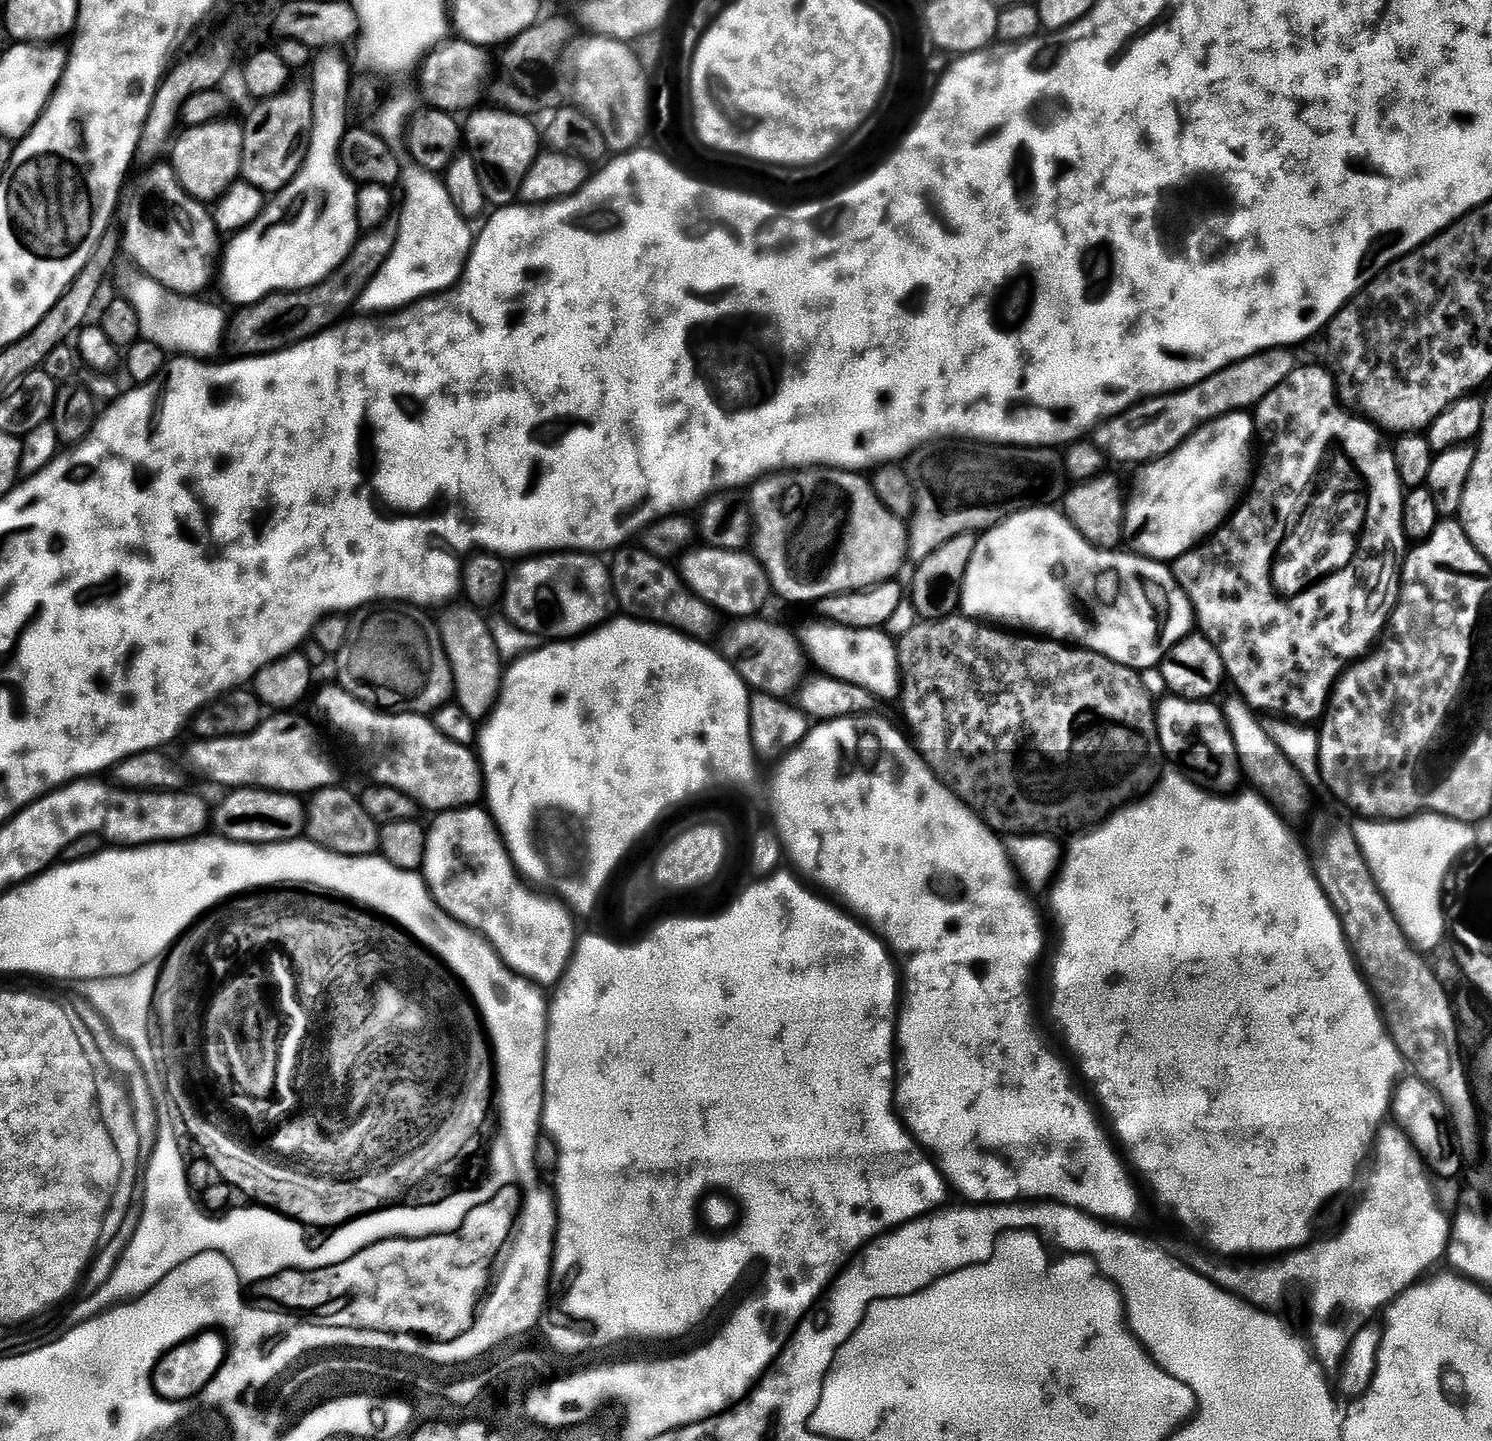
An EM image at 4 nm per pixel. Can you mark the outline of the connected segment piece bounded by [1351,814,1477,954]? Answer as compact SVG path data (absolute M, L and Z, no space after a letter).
M1421 814L1409 820L1365 820L1357 819L1351 825L1358 846L1374 874L1380 889L1384 891L1390 910L1398 918L1402 930L1415 948L1425 954L1439 946L1446 936L1446 916L1444 920L1444 883L1452 872L1452 867L1476 844L1476 831L1473 825L1455 820L1449 816Z

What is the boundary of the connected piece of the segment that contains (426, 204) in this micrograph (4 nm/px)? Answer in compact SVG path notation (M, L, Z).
M408 166L408 169L403 169L402 172L402 184L404 180L404 196L408 200L424 200L420 205L417 206L416 209L413 210L412 216L412 224L416 229L413 230L412 236L408 236L408 228L401 226L398 230L398 238L396 239L396 250L394 253L394 265L396 264L396 273L393 274L392 280L397 284L400 288L424 288L422 290L424 296L435 296L437 292L445 292L447 288L451 288L453 284L456 283L457 280L460 279L464 274L464 265L468 262L468 256L472 253L472 245L474 243L474 232L471 232L469 221L465 220L463 216L461 216L459 210L457 208L453 208L451 203L448 201L448 191L446 190L446 186L444 185L443 179L435 172L427 172L426 169L421 168L419 166Z

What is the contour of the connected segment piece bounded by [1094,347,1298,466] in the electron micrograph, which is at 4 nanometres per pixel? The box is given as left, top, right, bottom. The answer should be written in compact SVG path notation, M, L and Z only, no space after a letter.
M1291 347L1267 348L1265 352L1254 354L1250 358L1242 358L1236 364L1218 370L1218 374L1210 374L1202 382L1189 388L1181 388L1178 392L1169 392L1162 396L1154 396L1151 400L1141 400L1132 408L1127 408L1113 420L1106 420L1094 433L1094 442L1100 447L1107 459L1120 464L1136 464L1143 466L1151 460L1162 458L1211 420L1222 418L1231 412L1248 412L1270 394L1298 366L1298 360Z

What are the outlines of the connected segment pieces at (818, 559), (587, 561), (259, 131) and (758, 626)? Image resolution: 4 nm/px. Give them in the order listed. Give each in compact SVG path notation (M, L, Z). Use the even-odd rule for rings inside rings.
M802 468L799 470L789 470L777 472L771 476L763 477L751 485L750 507L754 519L754 555L768 569L768 581L772 584L772 591L778 597L789 600L792 604L812 604L815 605L821 600L846 594L847 592L865 592L867 588L877 588L880 584L887 584L897 579L896 575L904 568L904 559L909 559L908 534L909 529L905 521L899 516L895 516L874 494L872 481L867 475L856 470L841 470L839 468Z
M540 554L523 561L520 569L508 577L502 601L503 615L522 630L540 638L551 638L563 642L579 638L605 623L609 619L608 607L613 607L614 593L610 568L603 559L592 554Z
M307 83L296 84L284 89L268 100L259 101L256 109L248 116L248 121L243 121L244 141L242 142L242 166L240 175L243 183L254 186L259 192L275 194L283 190L286 185L300 172L304 159L308 153L308 145L312 138L312 89Z
M764 618L741 619L737 623L740 625L725 638L722 655L733 664L749 689L770 696L791 697L791 692L795 693L805 683L806 653L795 631L792 633L780 624L760 619Z

